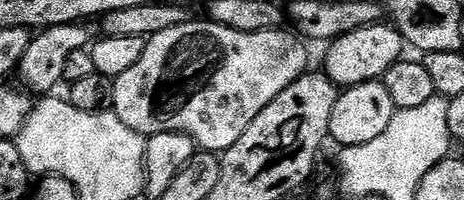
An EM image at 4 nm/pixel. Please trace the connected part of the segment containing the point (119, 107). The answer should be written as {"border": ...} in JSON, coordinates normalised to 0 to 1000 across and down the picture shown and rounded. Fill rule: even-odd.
{"border":[[[414,105],[381,125],[381,145],[356,145],[356,165],[328,175],[295,325],[246,400],[244,550],[263,615],[310,685],[338,665],[399,665],[422,740],[478,765],[519,705],[519,665],[545,625],[545,585],[554,585],[563,545],[578,535],[599,475],[623,445],[623,425],[631,425],[631,405],[657,370],[664,350],[664,220],[619,145],[511,165],[511,145],[485,145],[485,125],[435,110]]]}

